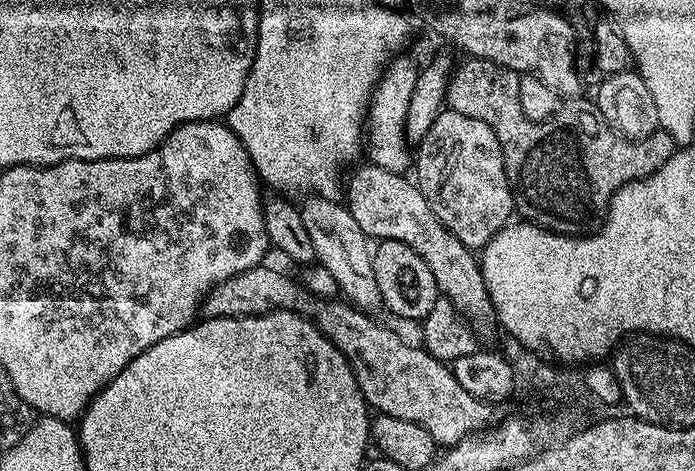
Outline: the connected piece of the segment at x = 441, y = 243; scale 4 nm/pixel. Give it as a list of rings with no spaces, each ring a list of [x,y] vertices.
[[[371,162],[362,168],[353,167],[352,177],[348,180],[348,200],[346,206],[364,231],[373,241],[393,240],[408,244],[434,274],[436,291],[443,299],[452,303],[465,320],[473,325],[493,323],[494,313],[490,294],[486,290],[484,275],[480,269],[477,253],[467,248],[430,210],[428,199],[407,175],[391,172]]]

